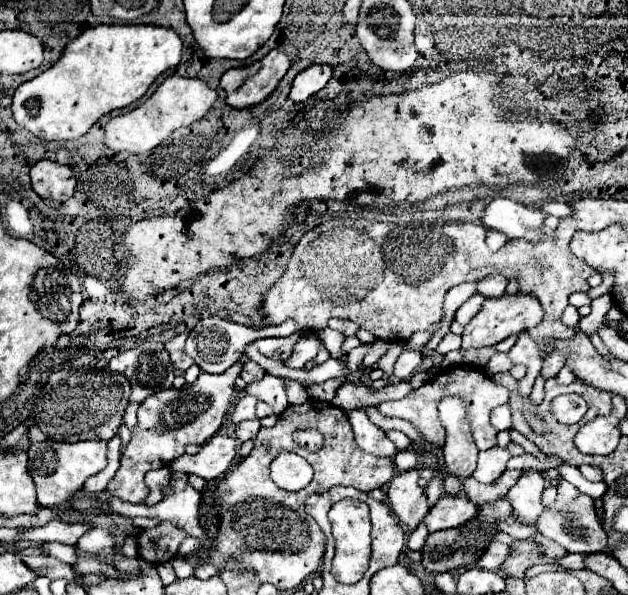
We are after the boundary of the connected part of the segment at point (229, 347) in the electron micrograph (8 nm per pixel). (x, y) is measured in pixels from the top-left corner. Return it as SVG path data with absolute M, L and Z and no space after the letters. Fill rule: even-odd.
M212 316L212 318L204 318L200 320L192 332L188 334L188 340L186 340L186 352L190 354L190 358L194 358L194 362L208 374L222 374L224 370L228 370L232 364L236 364L242 356L244 356L244 348L258 340L258 338L270 338L270 337L284 337L288 334L294 334L294 332L300 332L298 326L290 320L278 324L278 326L264 326L264 328L248 328L248 326L242 326L242 324L236 324L236 322L230 322L226 318L218 318L218 316Z

